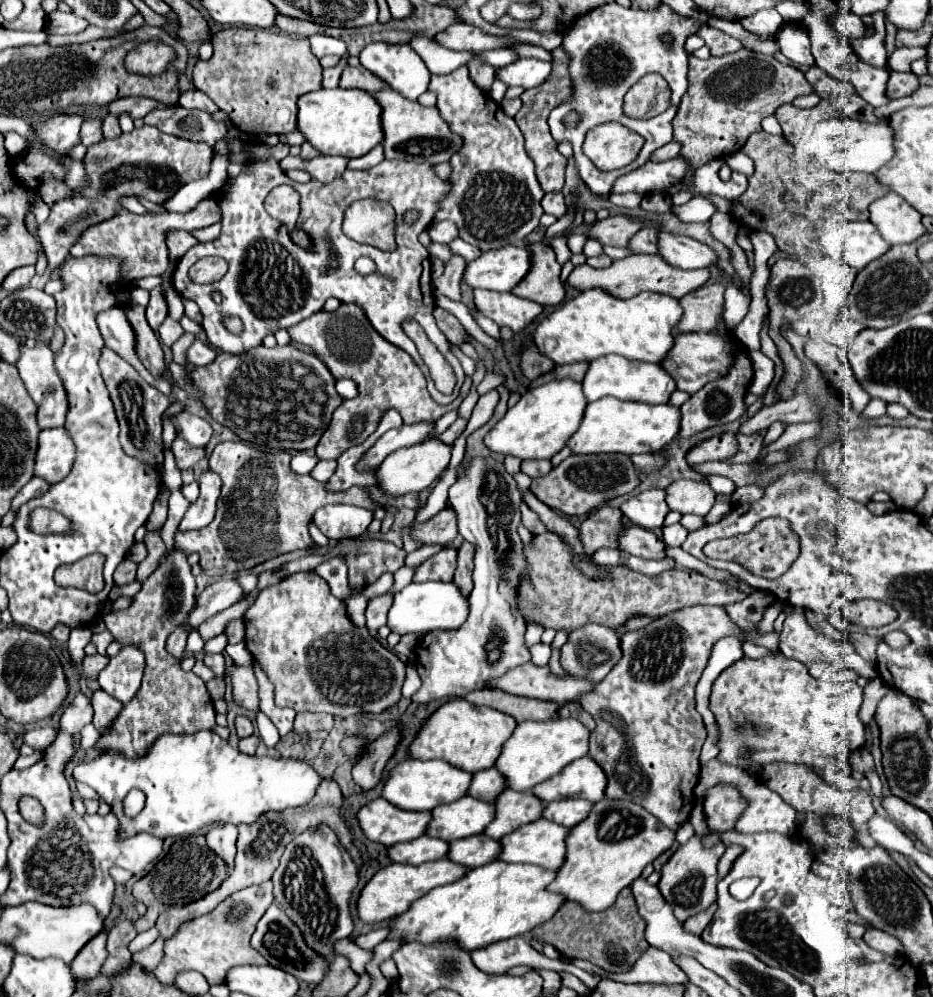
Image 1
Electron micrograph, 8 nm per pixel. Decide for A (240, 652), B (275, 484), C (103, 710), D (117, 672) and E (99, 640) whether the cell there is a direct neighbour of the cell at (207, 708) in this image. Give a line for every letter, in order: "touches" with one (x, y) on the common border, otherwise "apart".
A: apart
B: touches (180, 551)
C: touches (112, 719)
D: touches (143, 669)
E: touches (111, 633)

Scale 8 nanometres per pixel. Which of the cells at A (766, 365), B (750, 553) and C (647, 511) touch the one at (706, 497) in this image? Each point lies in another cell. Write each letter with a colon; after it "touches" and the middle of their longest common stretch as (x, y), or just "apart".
A: apart
B: apart
C: touches (666, 500)

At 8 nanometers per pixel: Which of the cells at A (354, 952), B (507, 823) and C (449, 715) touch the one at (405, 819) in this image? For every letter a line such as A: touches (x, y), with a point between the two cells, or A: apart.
A: apart
B: apart
C: apart

